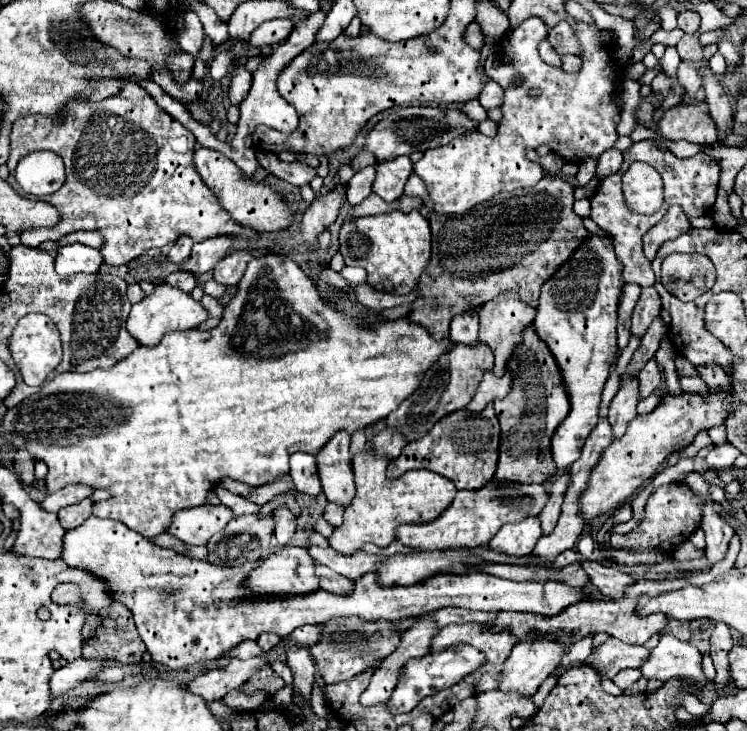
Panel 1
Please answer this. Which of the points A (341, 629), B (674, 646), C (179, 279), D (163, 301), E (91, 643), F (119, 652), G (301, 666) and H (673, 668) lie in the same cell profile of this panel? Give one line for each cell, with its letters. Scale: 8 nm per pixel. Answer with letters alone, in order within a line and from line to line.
A
B H
C
D
E F
G

